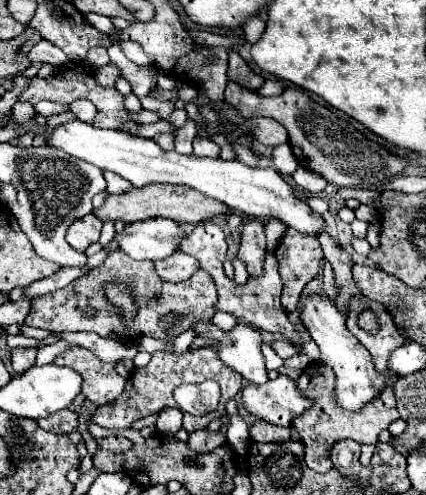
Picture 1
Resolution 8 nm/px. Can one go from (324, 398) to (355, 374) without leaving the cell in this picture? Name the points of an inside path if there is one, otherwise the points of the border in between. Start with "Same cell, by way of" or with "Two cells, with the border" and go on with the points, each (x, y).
Two cells, with the border (324, 364), (327, 364), (335, 374), (334, 396), (336, 404), (338, 404), (338, 406), (341, 406), (344, 410), (349, 410), (350, 412), (352, 412)

